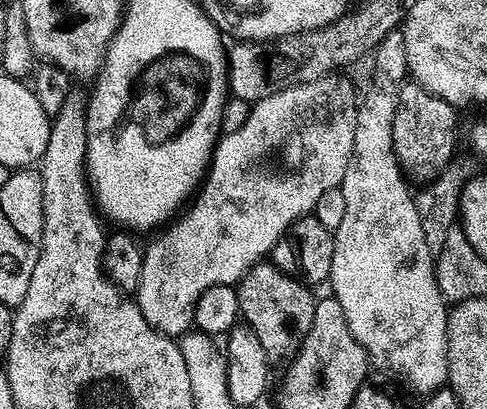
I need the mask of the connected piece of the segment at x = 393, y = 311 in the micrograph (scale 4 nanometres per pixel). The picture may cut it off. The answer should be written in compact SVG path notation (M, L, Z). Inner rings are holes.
M402 30L390 32L376 46L370 62L372 80L365 91L363 88L362 98L356 108L354 149L350 165L346 165L346 177L342 177L339 185L343 199L346 200L346 213L332 236L334 261L330 265L328 279L332 283L331 294L338 305L342 305L342 313L346 313L346 325L350 325L350 333L354 333L356 340L366 349L369 360L375 366L377 363L384 371L401 375L413 392L431 393L441 390L448 383L450 307L438 289L434 252L427 247L419 209L416 208L413 192L408 192L409 180L401 171L400 162L394 153L392 122L400 90L410 75Z

